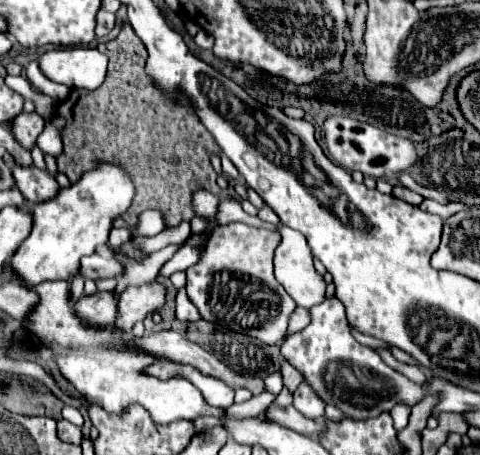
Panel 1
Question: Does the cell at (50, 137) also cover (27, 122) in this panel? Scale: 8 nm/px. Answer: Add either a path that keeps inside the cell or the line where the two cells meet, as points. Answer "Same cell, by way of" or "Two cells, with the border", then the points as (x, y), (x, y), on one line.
Two cells, with the border (37, 144), (37, 138), (40, 136), (40, 133), (42, 133), (42, 131), (44, 131), (45, 129), (46, 120)

